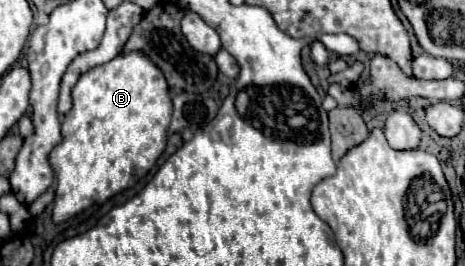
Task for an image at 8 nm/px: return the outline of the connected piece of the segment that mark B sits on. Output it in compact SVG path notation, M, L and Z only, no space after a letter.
M129 52L119 54L107 64L95 66L89 72L85 72L79 82L73 88L73 108L63 120L61 132L63 142L55 146L49 154L49 162L55 170L55 208L53 208L53 220L65 222L67 218L79 214L81 210L103 204L111 196L131 188L137 184L139 178L143 178L161 152L167 146L167 128L171 122L171 94L169 84L161 72L161 68L143 52Z

